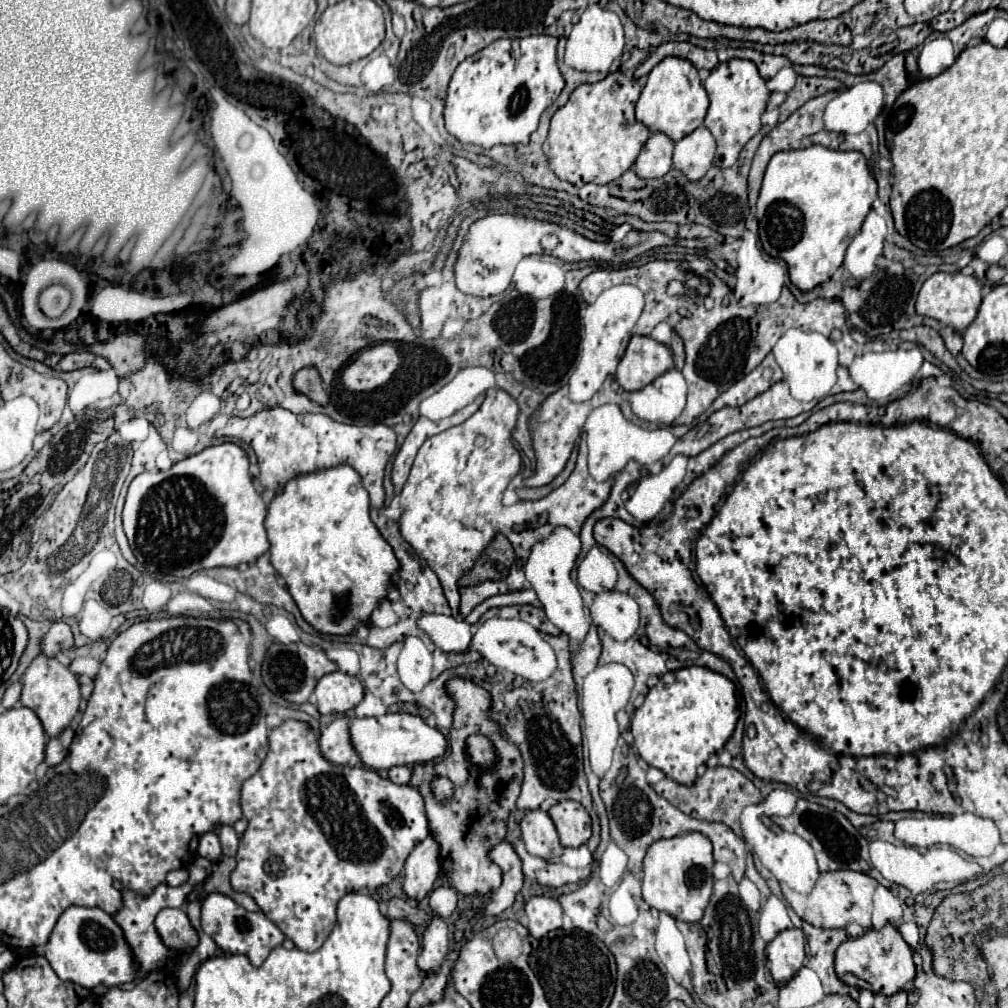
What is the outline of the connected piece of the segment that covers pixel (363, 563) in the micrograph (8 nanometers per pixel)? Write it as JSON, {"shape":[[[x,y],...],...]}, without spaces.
{"shape":[[[336,465],[316,473],[298,473],[270,501],[266,529],[270,541],[270,563],[286,581],[290,595],[302,611],[302,617],[320,633],[348,635],[358,625],[368,623],[370,613],[382,597],[386,585],[394,579],[398,561],[392,547],[382,539],[368,515],[368,493],[362,487],[360,475],[350,465]]]}

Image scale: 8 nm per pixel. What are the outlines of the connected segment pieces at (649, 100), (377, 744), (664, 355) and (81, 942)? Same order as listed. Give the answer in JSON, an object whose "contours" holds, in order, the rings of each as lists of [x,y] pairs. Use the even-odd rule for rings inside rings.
{"contours":[[[[664,57],[650,73],[636,105],[636,119],[650,131],[666,133],[672,141],[682,139],[702,125],[708,111],[708,95],[698,79],[698,69],[682,57]]],[[[386,713],[382,717],[354,717],[350,721],[350,735],[354,749],[366,767],[372,769],[390,769],[396,765],[416,765],[428,763],[446,753],[448,741],[436,729],[430,727],[420,715],[410,713]]],[[[632,335],[616,369],[616,381],[624,391],[638,391],[672,367],[672,353],[666,345],[652,337]]],[[[68,907],[60,915],[48,943],[36,947],[31,953],[46,957],[60,979],[78,983],[88,989],[100,983],[112,987],[136,979],[136,963],[132,959],[128,943],[124,941],[124,933],[112,919],[112,915],[102,909]]]]}

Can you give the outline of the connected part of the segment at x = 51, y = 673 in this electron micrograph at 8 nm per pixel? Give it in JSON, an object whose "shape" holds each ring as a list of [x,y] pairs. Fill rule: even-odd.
{"shape":[[[40,653],[30,667],[26,669],[24,677],[22,677],[24,689],[22,689],[22,697],[20,703],[24,707],[30,707],[32,711],[36,711],[36,715],[40,717],[46,735],[56,737],[60,731],[64,731],[72,717],[78,713],[80,707],[80,683],[78,683],[78,675],[74,675],[70,671],[68,665],[62,665],[56,657],[44,657],[44,653]]]}

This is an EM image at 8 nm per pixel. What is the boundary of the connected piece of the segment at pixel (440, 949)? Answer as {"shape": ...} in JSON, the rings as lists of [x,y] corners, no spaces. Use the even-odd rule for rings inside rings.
{"shape":[[[434,917],[430,925],[424,931],[424,943],[422,943],[422,953],[418,957],[418,969],[422,977],[432,975],[440,969],[444,957],[448,951],[448,927],[442,917]]]}

